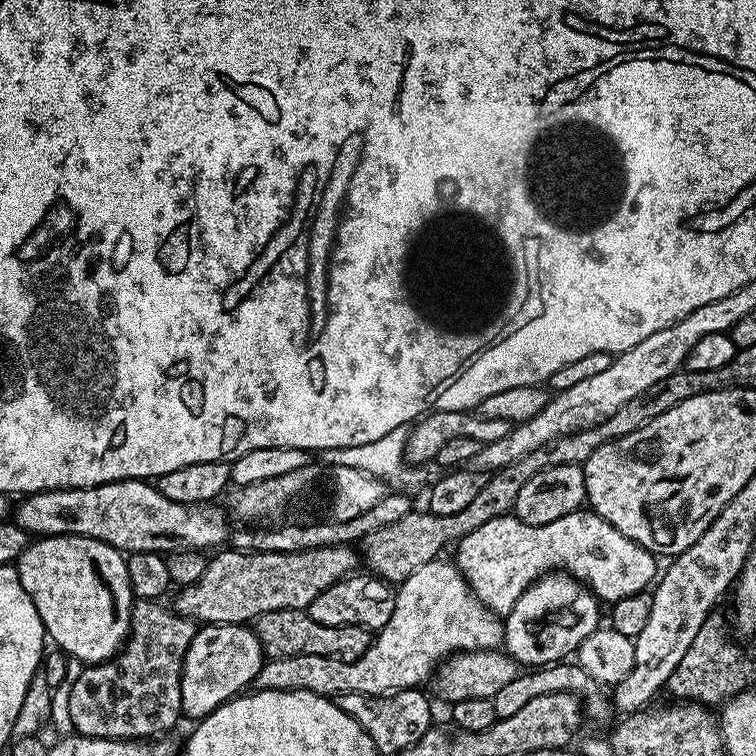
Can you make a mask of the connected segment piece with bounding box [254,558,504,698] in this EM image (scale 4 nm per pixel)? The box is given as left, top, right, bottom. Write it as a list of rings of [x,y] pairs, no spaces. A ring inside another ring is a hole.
[[[444,558],[426,562],[426,566],[414,570],[414,574],[399,581],[395,593],[394,614],[390,614],[390,622],[386,622],[386,626],[375,633],[372,645],[368,647],[366,654],[362,654],[362,658],[345,662],[326,658],[322,654],[294,654],[290,658],[265,659],[262,670],[254,681],[255,687],[261,692],[306,690],[329,698],[351,692],[367,696],[386,696],[389,692],[401,692],[407,688],[427,685],[436,669],[457,652],[486,652],[499,649],[503,645],[504,620],[491,612],[474,595],[455,563],[448,561],[447,564]]]

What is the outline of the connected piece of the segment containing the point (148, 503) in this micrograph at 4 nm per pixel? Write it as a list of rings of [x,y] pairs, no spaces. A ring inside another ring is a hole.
[[[115,480],[93,488],[59,488],[49,492],[33,492],[21,500],[24,501],[17,503],[14,508],[14,522],[23,532],[36,538],[85,536],[106,542],[125,554],[167,554],[180,548],[216,550],[230,536],[229,517],[223,511],[220,513],[213,508],[170,502],[170,498],[162,498],[155,483],[146,480]]]

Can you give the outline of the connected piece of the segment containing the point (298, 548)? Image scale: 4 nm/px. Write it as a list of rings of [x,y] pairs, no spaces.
[[[400,490],[389,491],[388,495],[378,502],[378,506],[366,510],[366,514],[358,514],[358,518],[350,518],[350,522],[338,522],[329,519],[328,524],[280,524],[277,528],[260,526],[257,532],[236,532],[230,536],[233,549],[249,552],[301,552],[311,548],[328,548],[331,544],[347,544],[363,540],[366,534],[378,530],[382,526],[390,526],[390,522],[398,522],[398,518],[406,518],[406,514],[414,511],[414,504],[408,496],[403,496]]]

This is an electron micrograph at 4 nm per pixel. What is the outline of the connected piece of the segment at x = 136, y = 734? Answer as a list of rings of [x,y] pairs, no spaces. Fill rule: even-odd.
[[[136,600],[132,606],[132,631],[119,653],[102,664],[89,664],[70,690],[70,722],[82,736],[107,740],[147,740],[163,737],[182,720],[182,666],[197,625],[179,616],[175,607],[163,608],[155,600]]]

